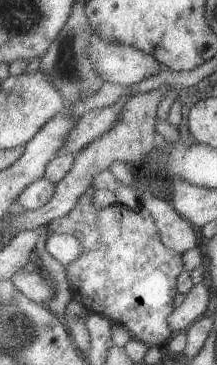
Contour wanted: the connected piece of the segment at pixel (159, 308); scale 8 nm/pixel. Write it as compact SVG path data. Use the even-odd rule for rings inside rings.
M87 189L67 215L53 219L46 226L51 233L73 235L83 247L82 253L72 263L64 266L65 278L71 294L88 312L107 317L110 322L124 326L138 341L149 347L164 348L172 336L166 318L173 308L177 275L187 269L182 255L169 250L161 241L153 217L141 207L129 209L125 205L107 205L103 209L92 203L93 189Z

